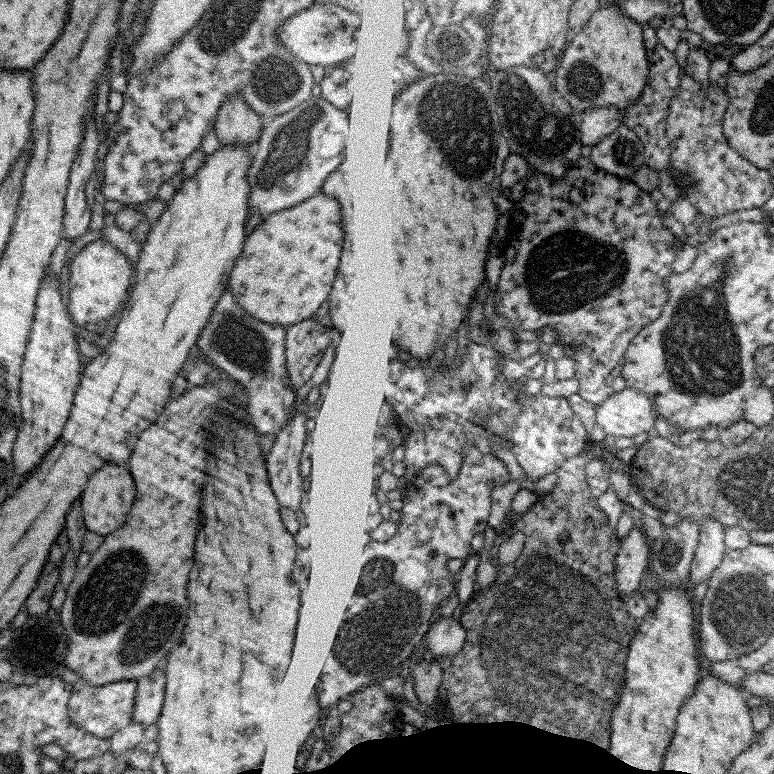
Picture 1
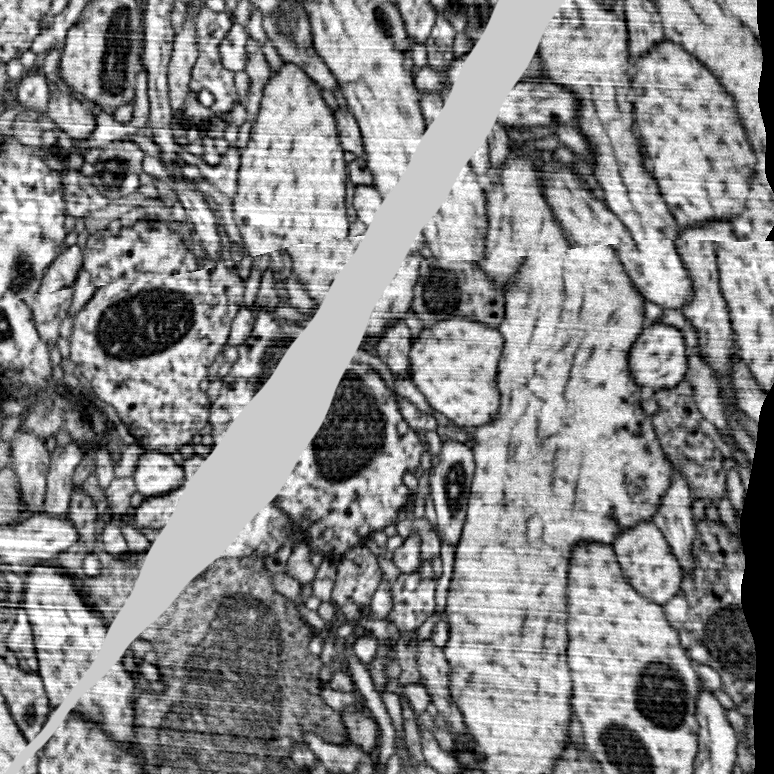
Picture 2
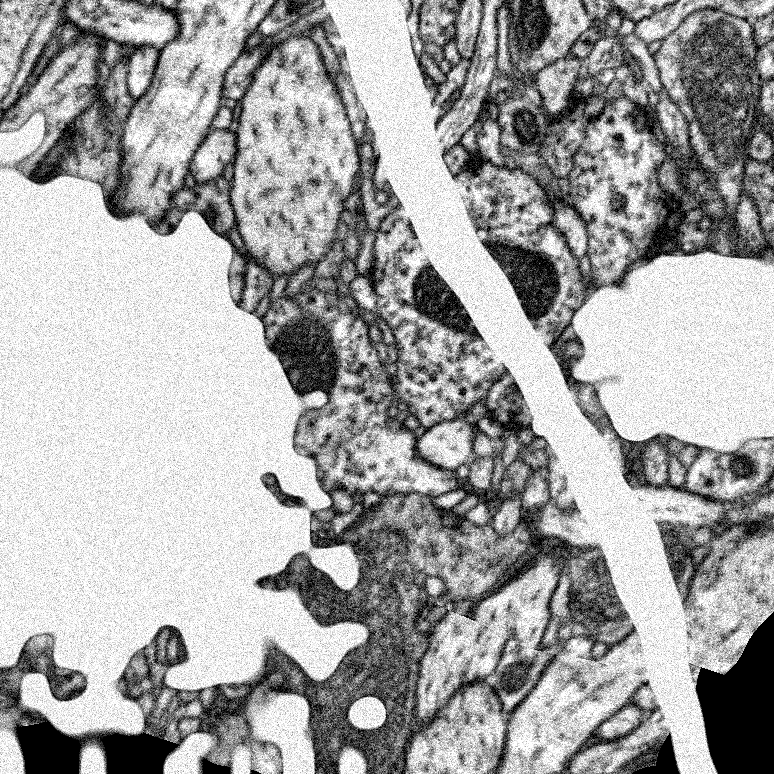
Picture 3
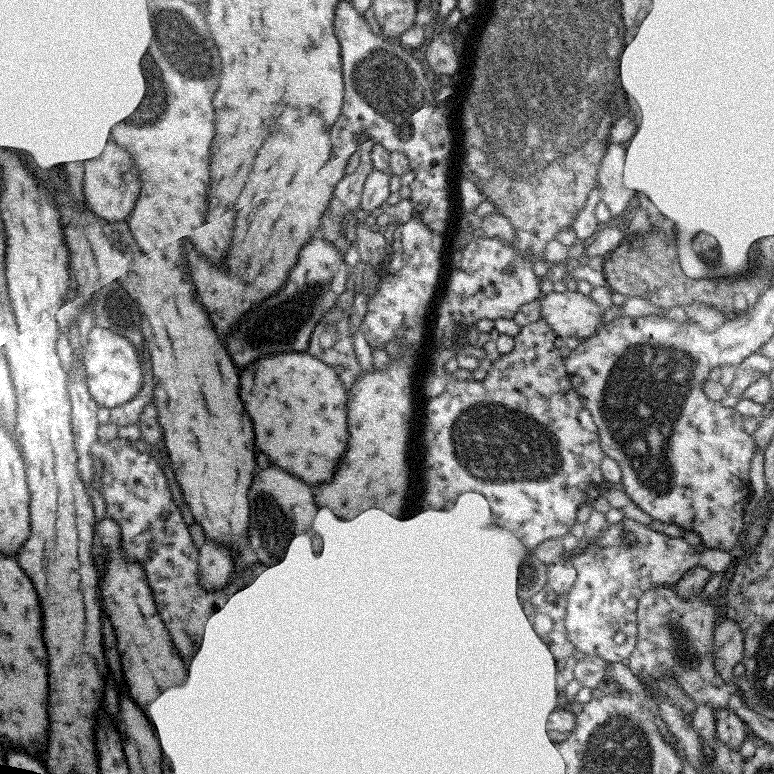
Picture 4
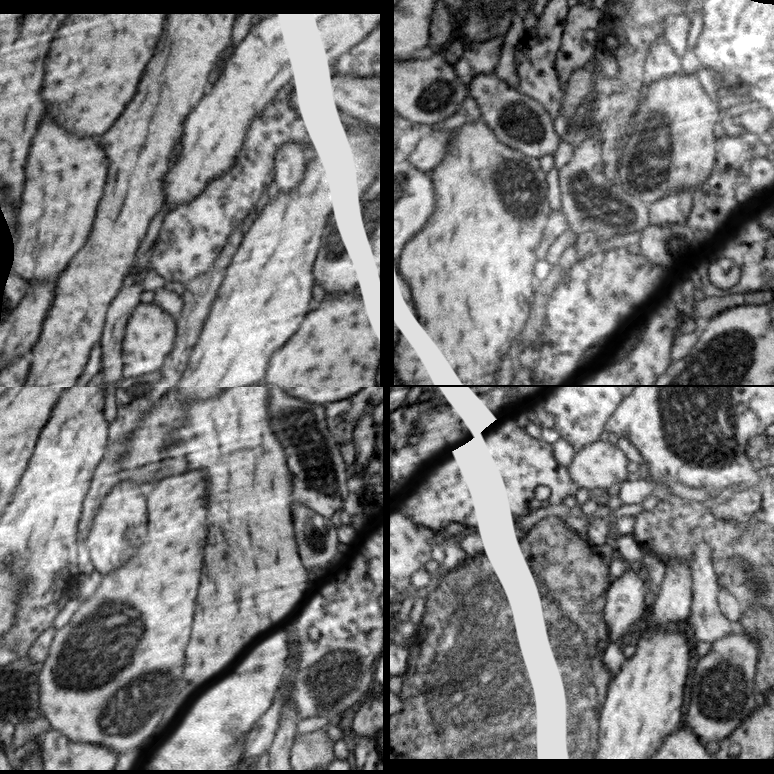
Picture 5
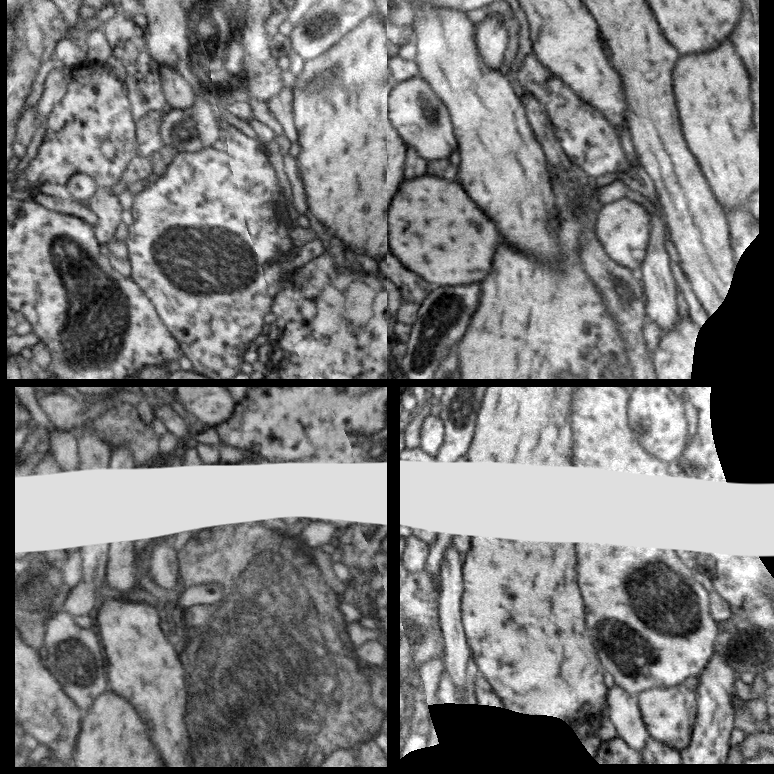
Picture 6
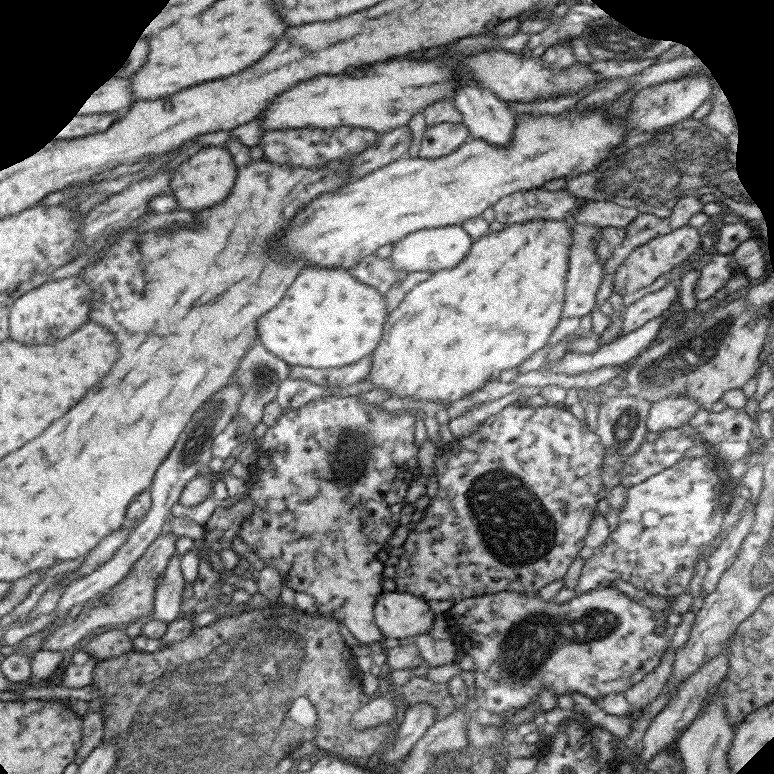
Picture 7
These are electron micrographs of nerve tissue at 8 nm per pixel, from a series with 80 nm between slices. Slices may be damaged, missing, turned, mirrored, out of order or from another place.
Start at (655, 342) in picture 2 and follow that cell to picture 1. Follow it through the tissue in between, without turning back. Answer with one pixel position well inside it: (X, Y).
(100, 277)

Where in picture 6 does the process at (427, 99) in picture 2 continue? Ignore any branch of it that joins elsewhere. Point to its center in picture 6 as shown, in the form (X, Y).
(490, 37)

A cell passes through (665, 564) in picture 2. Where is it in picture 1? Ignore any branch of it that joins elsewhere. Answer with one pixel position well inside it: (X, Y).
(107, 500)

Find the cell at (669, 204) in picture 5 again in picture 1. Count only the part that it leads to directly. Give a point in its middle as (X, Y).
(595, 124)

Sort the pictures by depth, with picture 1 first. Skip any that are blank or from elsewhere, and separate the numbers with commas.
1, 4, 5, 6, 7, 3, 2

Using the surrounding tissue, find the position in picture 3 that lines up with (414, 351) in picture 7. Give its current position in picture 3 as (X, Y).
(279, 245)

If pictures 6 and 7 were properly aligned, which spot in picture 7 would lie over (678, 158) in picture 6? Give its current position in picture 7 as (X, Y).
(223, 92)

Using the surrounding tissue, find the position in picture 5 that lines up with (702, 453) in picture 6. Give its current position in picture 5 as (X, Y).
(67, 555)

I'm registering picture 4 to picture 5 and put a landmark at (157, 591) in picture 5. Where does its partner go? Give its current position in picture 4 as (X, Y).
(167, 142)

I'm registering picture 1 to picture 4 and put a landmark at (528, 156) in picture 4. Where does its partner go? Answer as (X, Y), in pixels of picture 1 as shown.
(551, 560)

